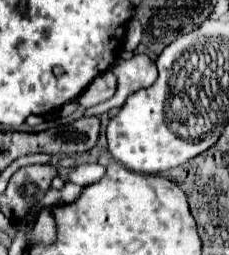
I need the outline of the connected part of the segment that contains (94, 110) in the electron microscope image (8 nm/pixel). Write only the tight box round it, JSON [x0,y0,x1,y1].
[85,55,157,117]

